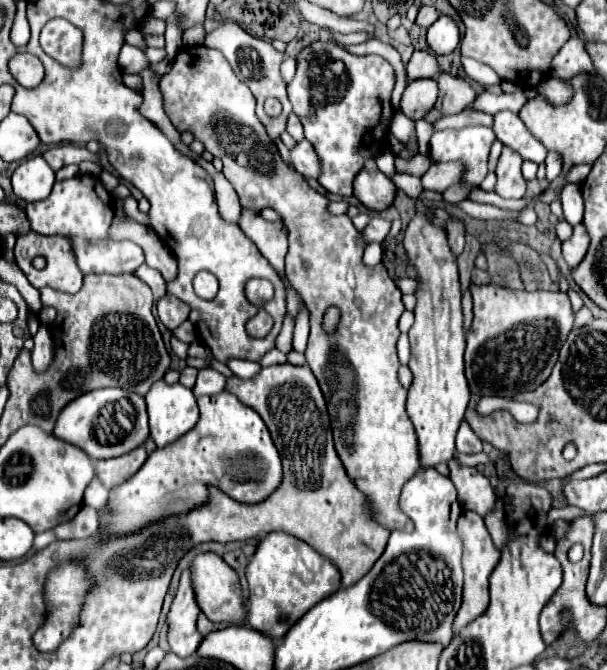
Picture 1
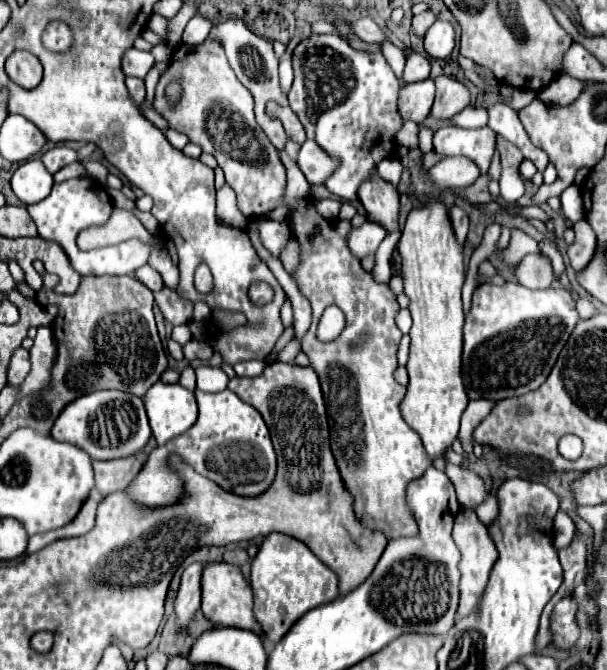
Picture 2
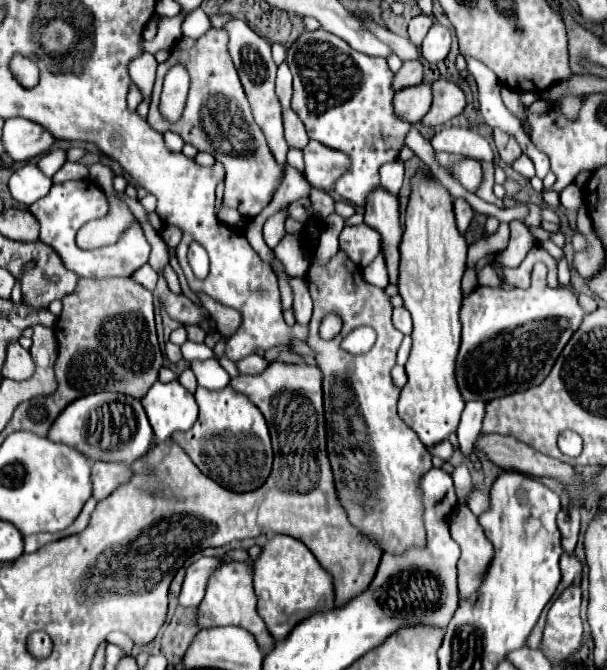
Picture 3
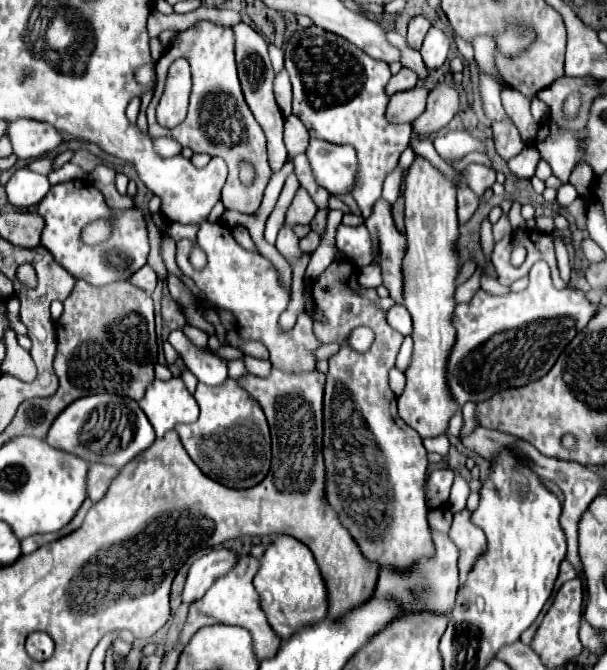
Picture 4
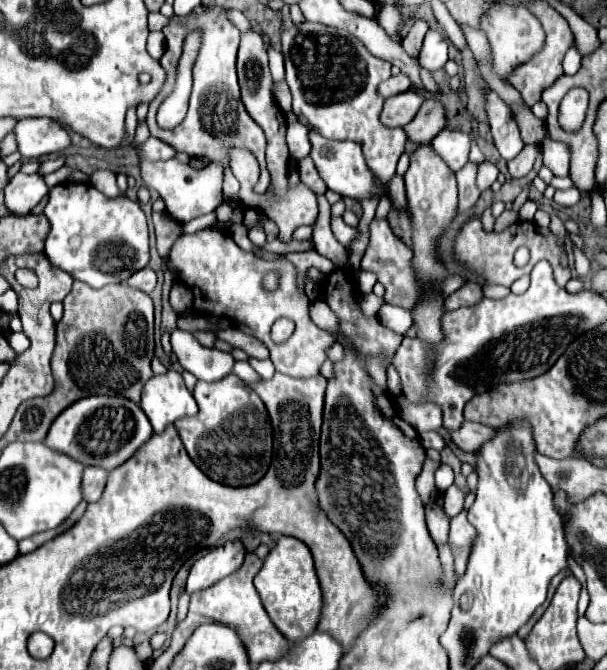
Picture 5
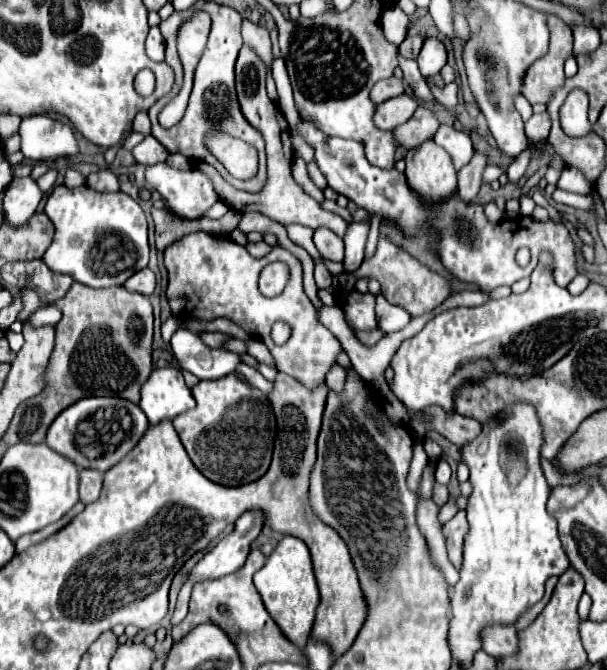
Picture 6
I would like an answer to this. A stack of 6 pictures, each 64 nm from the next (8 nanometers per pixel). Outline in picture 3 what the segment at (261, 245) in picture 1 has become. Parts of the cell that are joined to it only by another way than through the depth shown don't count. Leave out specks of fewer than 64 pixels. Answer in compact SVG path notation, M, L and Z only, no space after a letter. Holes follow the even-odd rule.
M278 212L278 214L274 214L272 218L266 220L266 224L264 224L264 240L266 240L266 244L270 248L276 248L280 244L280 240L286 236L284 220L286 220L284 212Z

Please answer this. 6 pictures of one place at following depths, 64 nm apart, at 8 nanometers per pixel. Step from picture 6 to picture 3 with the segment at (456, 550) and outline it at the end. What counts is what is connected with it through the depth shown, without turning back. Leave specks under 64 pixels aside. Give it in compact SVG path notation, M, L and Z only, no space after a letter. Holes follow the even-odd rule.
M466 504L458 506L456 512L452 512L450 534L462 550L462 556L458 560L460 600L468 600L472 594L478 592L486 576L484 572L492 562L494 546L486 538L478 518L472 514L472 510Z

